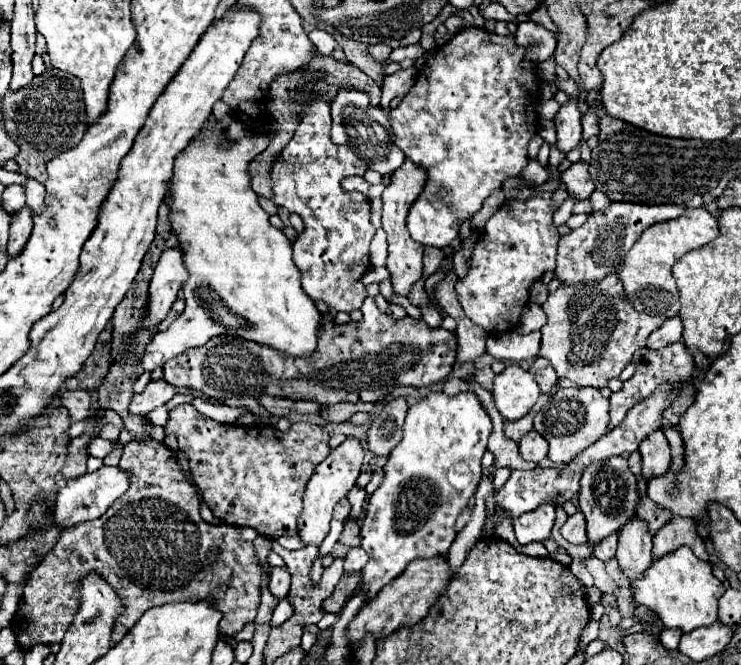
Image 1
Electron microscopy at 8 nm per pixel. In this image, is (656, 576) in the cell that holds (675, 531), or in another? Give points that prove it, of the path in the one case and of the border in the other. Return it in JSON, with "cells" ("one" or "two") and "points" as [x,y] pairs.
{"cells":"two","points":[[653,561],[658,561],[659,559],[661,559],[661,557],[667,556],[668,554],[674,553],[677,549],[687,546],[700,560],[710,562]]}

